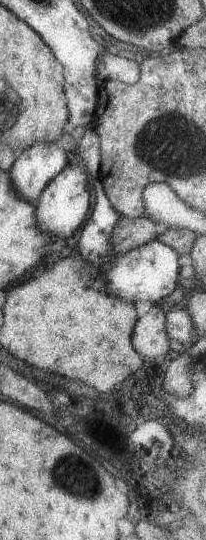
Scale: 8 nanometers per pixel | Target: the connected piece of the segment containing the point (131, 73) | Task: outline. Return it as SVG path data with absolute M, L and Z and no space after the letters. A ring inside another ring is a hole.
M101 51L95 67L95 78L100 82L105 79L118 80L119 82L135 82L139 76L139 62L126 57L124 54L112 54Z

